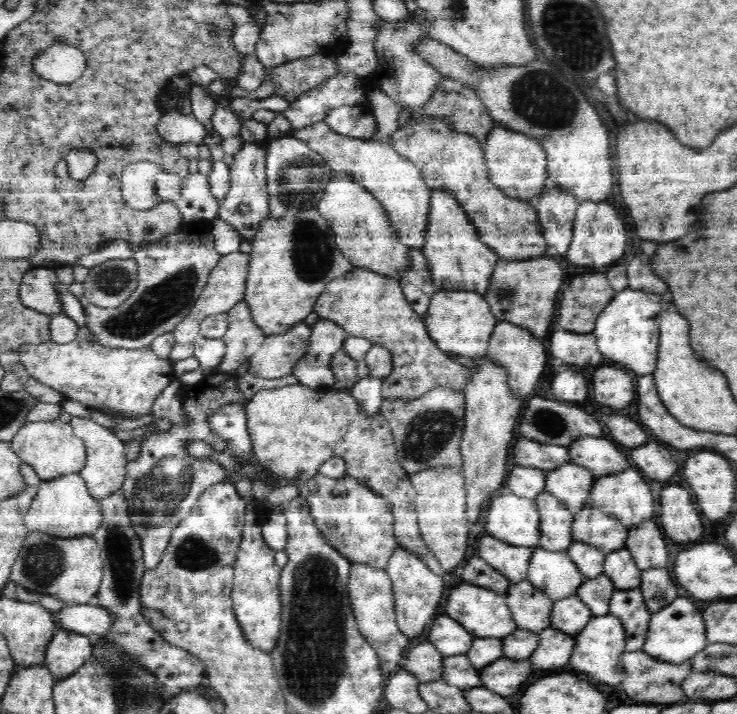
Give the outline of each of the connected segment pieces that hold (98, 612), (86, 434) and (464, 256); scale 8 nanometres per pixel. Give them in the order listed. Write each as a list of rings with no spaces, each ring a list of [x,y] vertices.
[[[95,602],[66,604],[58,611],[59,628],[89,635],[93,638],[104,636],[113,623],[113,616]]]
[[[72,418],[69,424],[72,426],[74,434],[82,439],[86,446],[87,462],[84,468],[80,470],[79,475],[87,482],[88,492],[94,498],[102,500],[102,498],[121,490],[127,474],[127,465],[129,464],[126,457],[126,452],[128,452],[126,451],[126,444],[91,419]]]
[[[438,189],[431,191],[430,225],[422,251],[434,288],[470,290],[486,296],[490,292],[491,278],[498,262],[496,253],[480,240],[475,226],[452,195]]]

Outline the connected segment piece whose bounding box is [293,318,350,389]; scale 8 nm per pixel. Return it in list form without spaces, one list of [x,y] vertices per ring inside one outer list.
[[[318,319],[311,328],[305,355],[293,368],[293,373],[303,386],[313,389],[333,387],[335,380],[330,362],[343,346],[343,340],[349,336],[335,322]]]

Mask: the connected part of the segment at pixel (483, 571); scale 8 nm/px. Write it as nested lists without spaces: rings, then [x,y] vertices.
[[[476,555],[467,560],[461,578],[463,582],[489,588],[500,595],[504,595],[512,584],[506,575],[502,575],[490,563]]]

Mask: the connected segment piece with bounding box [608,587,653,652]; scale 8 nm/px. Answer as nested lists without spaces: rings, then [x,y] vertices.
[[[640,587],[633,589],[615,589],[610,601],[610,614],[617,616],[627,630],[626,652],[640,651],[648,636],[653,612],[644,603]]]

